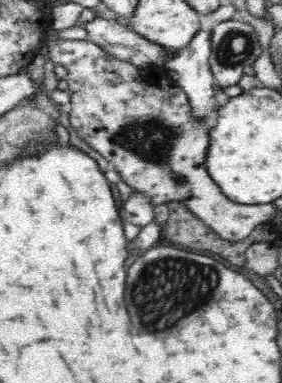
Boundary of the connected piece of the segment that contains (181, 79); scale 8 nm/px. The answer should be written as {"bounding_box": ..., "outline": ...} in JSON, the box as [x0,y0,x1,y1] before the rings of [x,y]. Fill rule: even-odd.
{"bounding_box":[163,30,223,123],"outline":[[[201,30],[188,46],[179,48],[179,56],[175,57],[163,68],[163,72],[165,72],[167,76],[173,78],[181,89],[187,93],[187,101],[189,101],[194,122],[207,123],[208,121],[212,121],[216,110],[223,101],[222,93],[217,91],[216,80],[214,79],[208,61],[211,51],[209,31],[210,30]]]}

